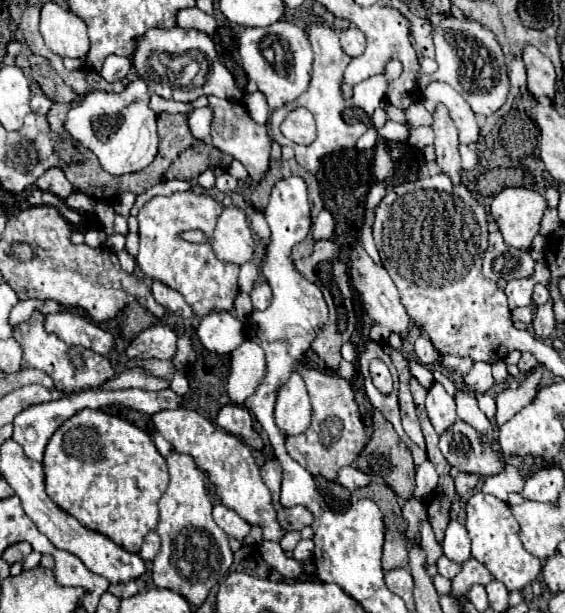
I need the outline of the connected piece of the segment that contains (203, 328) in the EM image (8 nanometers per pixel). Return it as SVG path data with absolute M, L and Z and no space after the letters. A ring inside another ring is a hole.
M212 312L204 316L196 334L204 348L216 354L230 354L246 338L244 324L230 312Z

